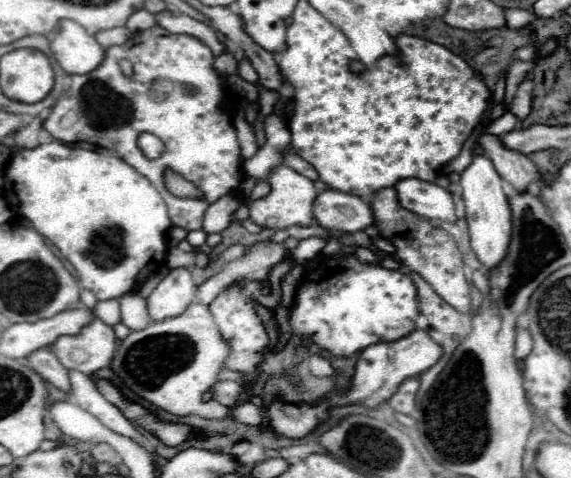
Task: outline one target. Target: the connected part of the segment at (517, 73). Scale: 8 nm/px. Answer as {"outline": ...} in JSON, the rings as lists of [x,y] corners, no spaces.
{"outline":[[[516,60],[516,62],[510,64],[508,82],[506,82],[506,98],[504,98],[508,106],[510,106],[512,98],[514,98],[514,92],[516,92],[516,88],[518,88],[518,84],[524,80],[524,76],[526,76],[534,66],[536,66],[534,60],[530,60],[530,62],[520,62],[520,60]]]}

